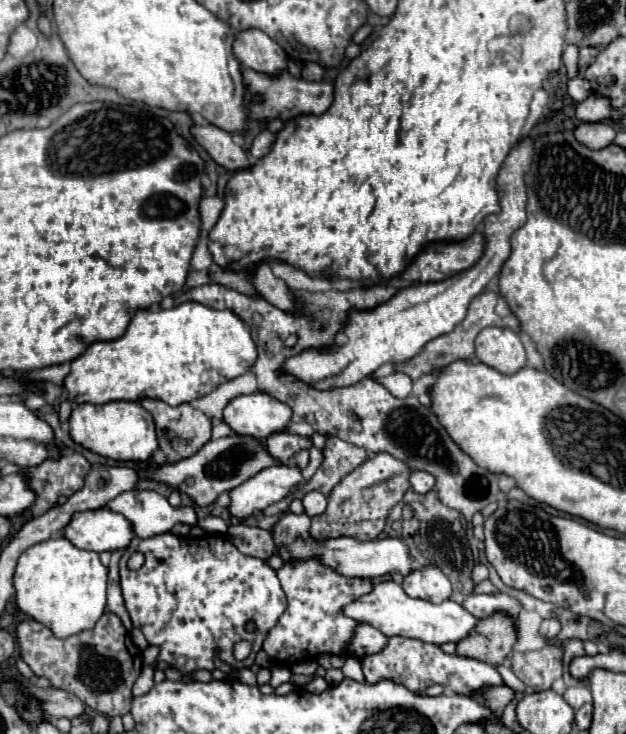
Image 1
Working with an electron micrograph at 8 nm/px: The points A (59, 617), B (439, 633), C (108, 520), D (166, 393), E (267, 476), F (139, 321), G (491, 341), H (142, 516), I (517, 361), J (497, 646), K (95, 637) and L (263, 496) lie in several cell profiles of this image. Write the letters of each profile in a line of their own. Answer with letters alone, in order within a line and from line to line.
A
B
C
D F
E L
G I
H
J
K

